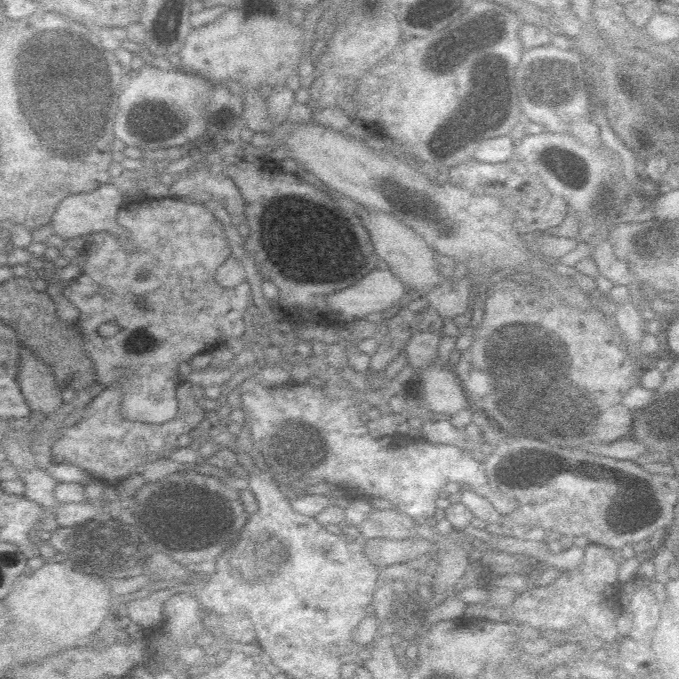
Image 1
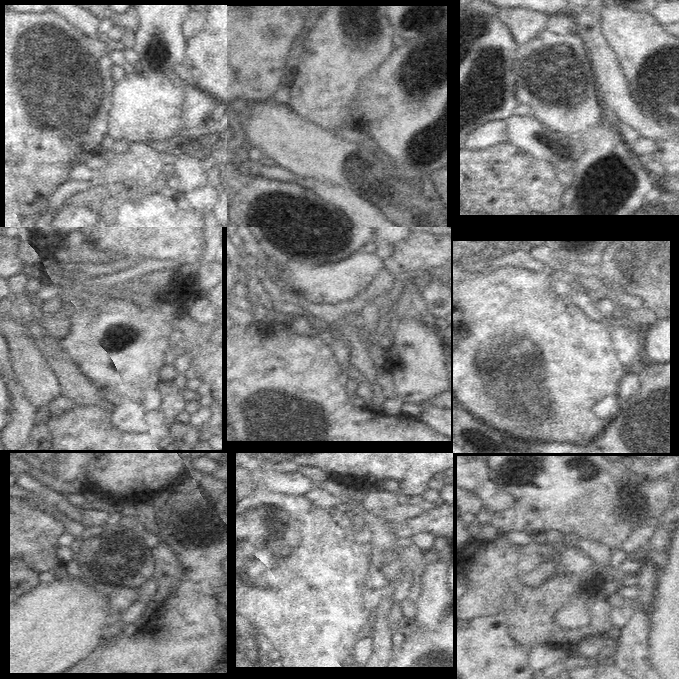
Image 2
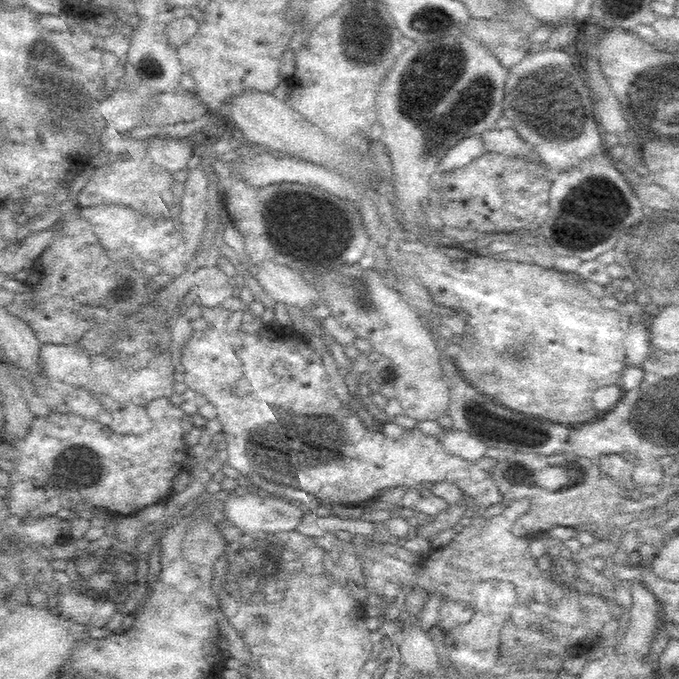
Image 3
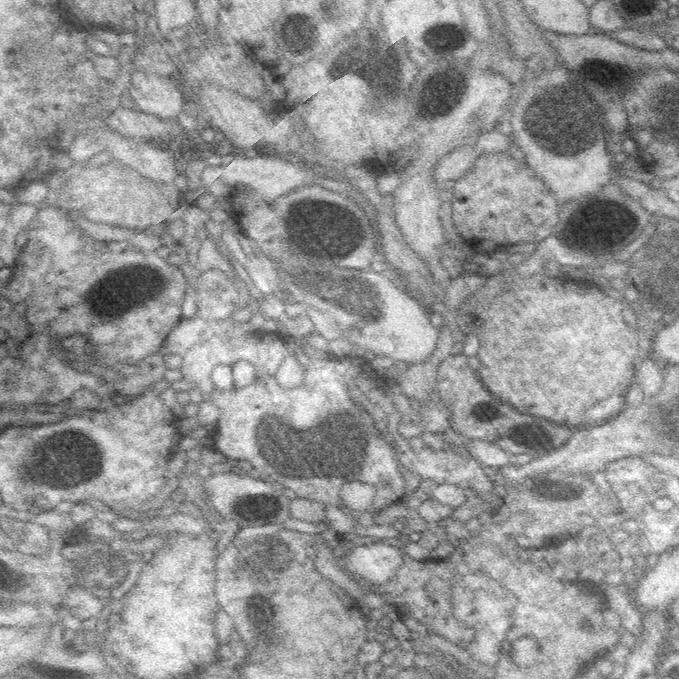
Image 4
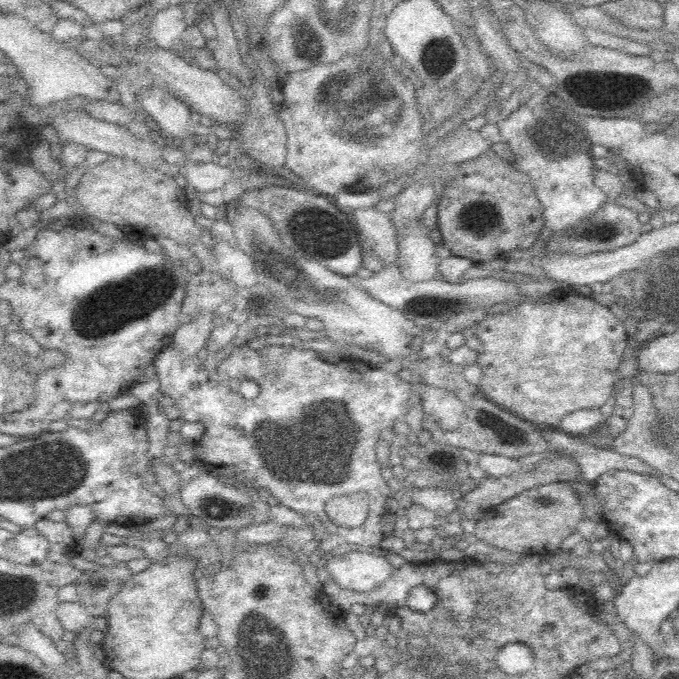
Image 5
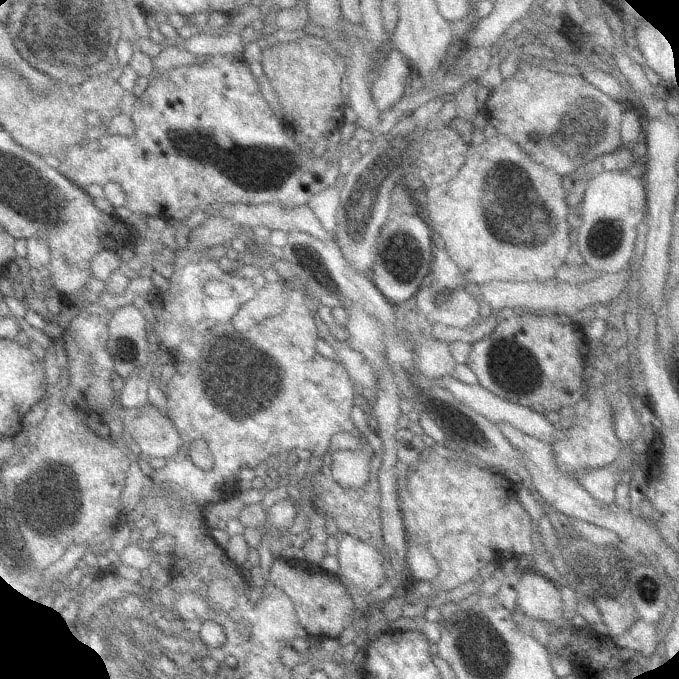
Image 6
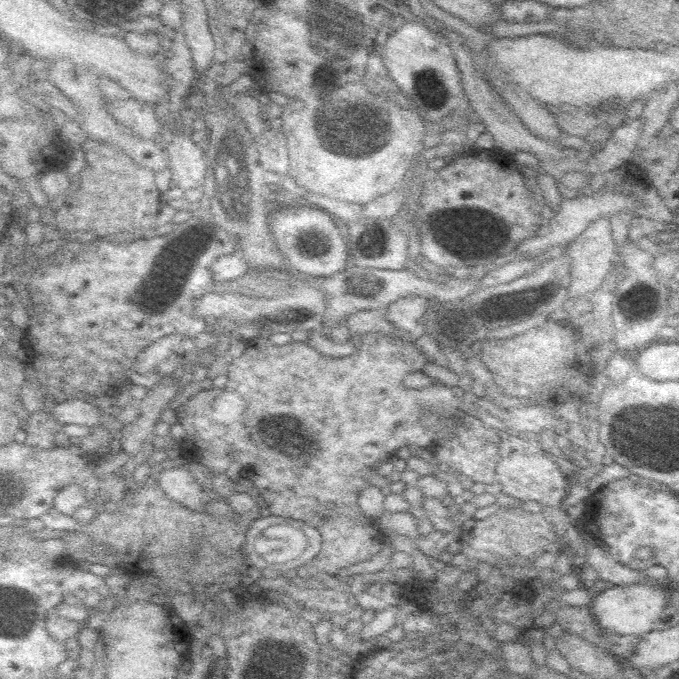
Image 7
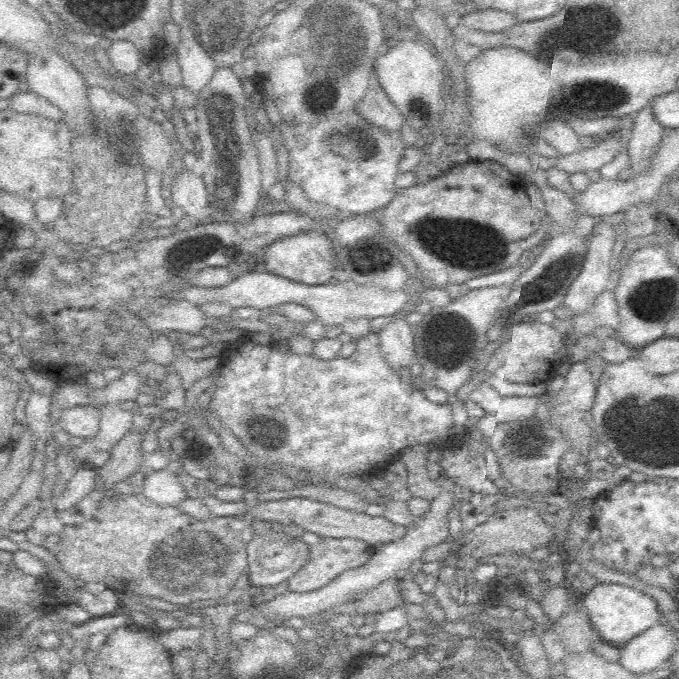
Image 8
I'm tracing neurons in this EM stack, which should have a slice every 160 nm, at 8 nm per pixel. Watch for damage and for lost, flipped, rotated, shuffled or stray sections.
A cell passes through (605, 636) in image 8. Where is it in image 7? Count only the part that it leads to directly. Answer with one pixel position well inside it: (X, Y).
(635, 611)

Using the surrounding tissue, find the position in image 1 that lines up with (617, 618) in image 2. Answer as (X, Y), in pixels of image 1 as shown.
(619, 625)

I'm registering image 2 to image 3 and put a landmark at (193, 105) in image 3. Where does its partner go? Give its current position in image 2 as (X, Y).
(197, 111)

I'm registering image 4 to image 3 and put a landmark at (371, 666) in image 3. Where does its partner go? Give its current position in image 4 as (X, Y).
(373, 651)

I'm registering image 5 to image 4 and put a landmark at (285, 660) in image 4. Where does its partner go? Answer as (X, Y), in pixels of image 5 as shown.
(278, 665)

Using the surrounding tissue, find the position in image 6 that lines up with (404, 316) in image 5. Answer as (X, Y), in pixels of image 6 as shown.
(399, 373)

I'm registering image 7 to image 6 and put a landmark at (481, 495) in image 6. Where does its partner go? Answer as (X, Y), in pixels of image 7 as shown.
(550, 334)

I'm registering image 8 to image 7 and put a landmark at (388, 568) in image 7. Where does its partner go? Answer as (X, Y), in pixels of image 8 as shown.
(386, 576)

